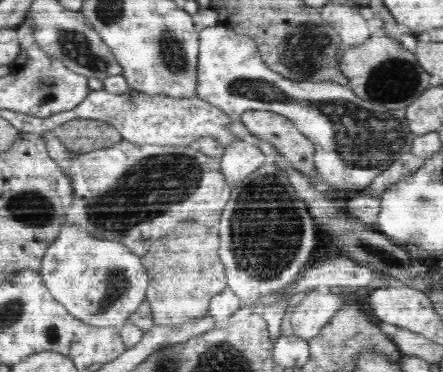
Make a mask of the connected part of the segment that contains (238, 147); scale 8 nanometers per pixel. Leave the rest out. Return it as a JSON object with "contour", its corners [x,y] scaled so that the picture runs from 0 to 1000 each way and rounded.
{"contour":[[[546,376],[528,379],[506,398],[497,457],[510,489],[528,503],[587,446],[596,446],[596,419],[580,390],[558,387]]]}

